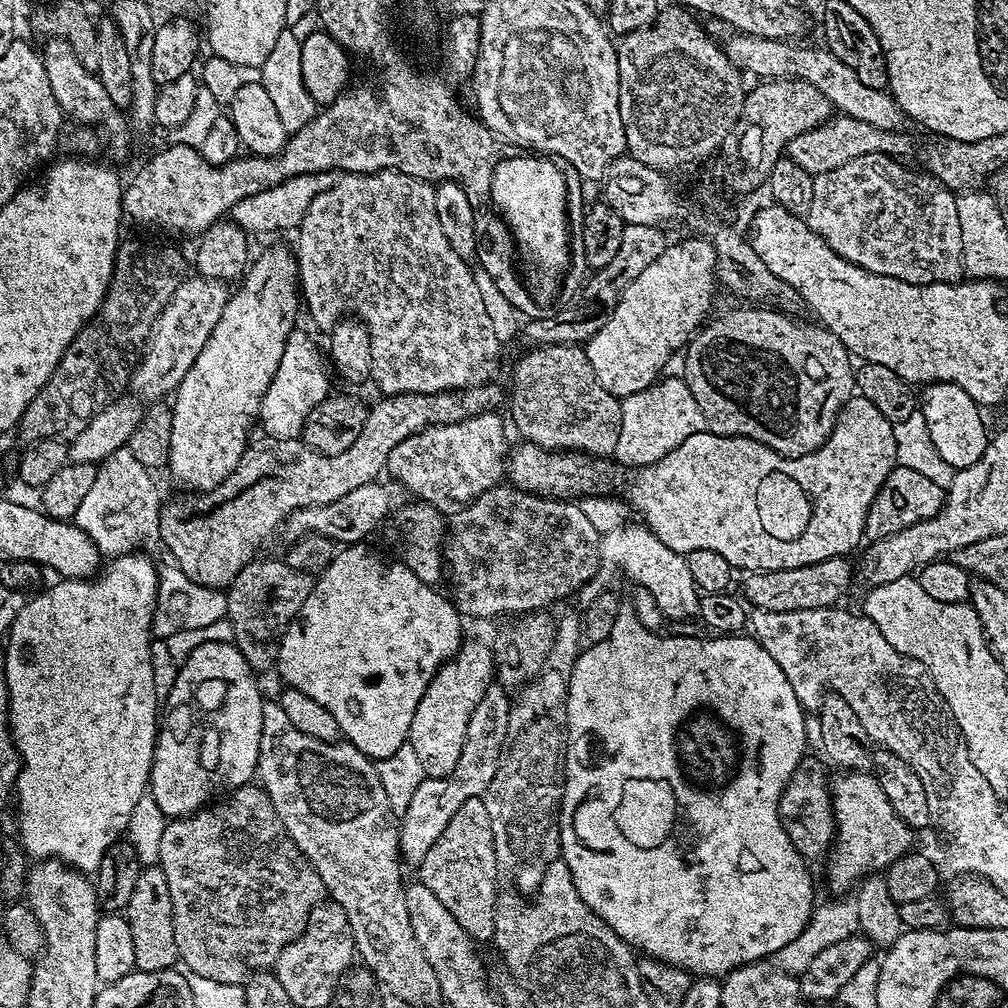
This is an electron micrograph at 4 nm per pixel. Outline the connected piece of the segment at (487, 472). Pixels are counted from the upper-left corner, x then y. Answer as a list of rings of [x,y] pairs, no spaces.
[[[489,410],[457,424],[435,424],[398,442],[390,450],[387,475],[401,484],[417,501],[434,506],[445,514],[461,512],[482,494],[497,487],[506,476],[510,443],[504,424]]]

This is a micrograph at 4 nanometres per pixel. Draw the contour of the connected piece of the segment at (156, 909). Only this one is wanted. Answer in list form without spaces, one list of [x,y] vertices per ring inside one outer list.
[[[158,866],[143,869],[138,878],[138,886],[134,886],[134,894],[130,894],[130,902],[126,909],[126,919],[130,926],[130,938],[134,938],[135,971],[167,972],[178,960],[178,942],[174,938],[174,910],[170,902],[170,886],[166,886],[166,874]]]

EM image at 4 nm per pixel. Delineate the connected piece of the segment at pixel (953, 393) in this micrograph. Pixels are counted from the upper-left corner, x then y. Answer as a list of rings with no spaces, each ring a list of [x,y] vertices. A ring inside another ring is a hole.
[[[940,381],[927,385],[921,393],[920,400],[920,411],[926,418],[930,440],[938,454],[950,463],[952,469],[960,471],[978,462],[985,453],[990,439],[982,418],[981,407],[960,386]]]

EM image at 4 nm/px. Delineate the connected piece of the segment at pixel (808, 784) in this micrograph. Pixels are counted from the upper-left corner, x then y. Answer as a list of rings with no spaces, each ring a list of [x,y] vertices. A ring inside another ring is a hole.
[[[806,754],[801,758],[794,774],[790,774],[778,802],[778,818],[782,822],[782,830],[786,830],[786,838],[794,842],[794,850],[798,850],[798,854],[808,862],[823,861],[831,852],[836,839],[832,789],[827,772],[829,769],[825,761],[819,755],[816,756]]]

